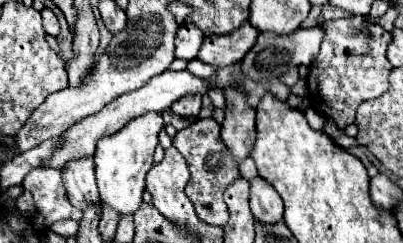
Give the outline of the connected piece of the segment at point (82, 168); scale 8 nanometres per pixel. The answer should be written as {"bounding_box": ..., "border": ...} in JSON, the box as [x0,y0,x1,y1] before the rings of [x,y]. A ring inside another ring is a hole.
{"bounding_box":[63,155,99,209],"border":[[[87,155],[67,161],[67,165],[63,167],[63,183],[71,205],[75,205],[77,209],[83,209],[87,201],[99,201],[93,157]]]}

